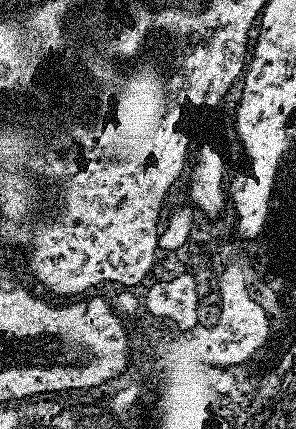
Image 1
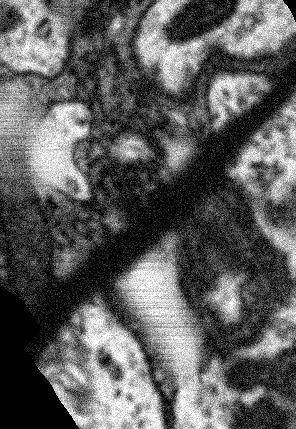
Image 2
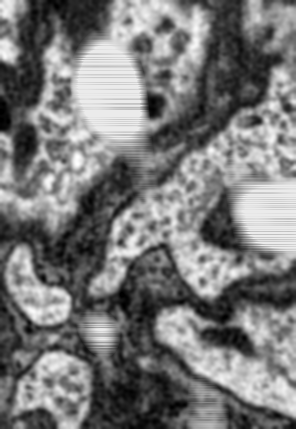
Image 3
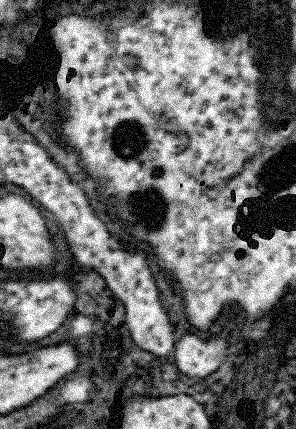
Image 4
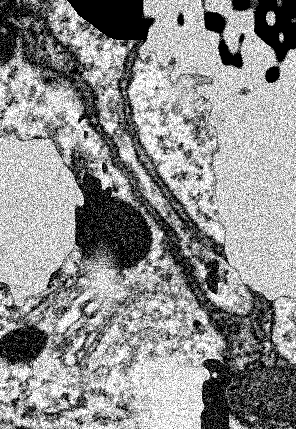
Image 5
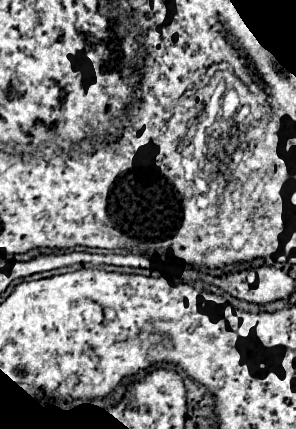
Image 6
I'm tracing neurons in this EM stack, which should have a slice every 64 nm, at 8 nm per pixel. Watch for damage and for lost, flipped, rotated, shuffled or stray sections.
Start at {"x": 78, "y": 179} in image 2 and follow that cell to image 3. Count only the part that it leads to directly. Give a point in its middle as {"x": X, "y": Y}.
{"x": 46, "y": 306}

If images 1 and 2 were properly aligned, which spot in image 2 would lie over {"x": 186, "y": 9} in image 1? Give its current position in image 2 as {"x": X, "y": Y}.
{"x": 226, "y": 358}

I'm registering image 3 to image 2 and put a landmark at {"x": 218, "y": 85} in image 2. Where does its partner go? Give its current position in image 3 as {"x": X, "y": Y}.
{"x": 197, "y": 279}

